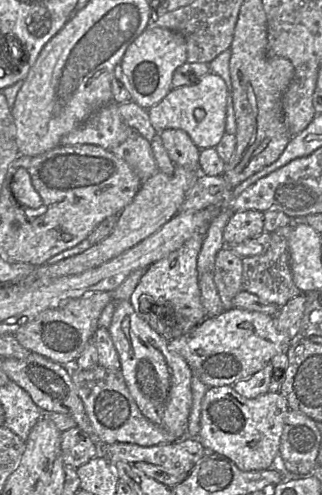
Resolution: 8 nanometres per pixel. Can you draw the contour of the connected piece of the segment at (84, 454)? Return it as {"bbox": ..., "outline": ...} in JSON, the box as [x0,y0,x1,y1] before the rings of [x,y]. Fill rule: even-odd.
{"bbox":[60,427,101,468],"outline":[[[77,427],[61,432],[60,449],[64,465],[72,468],[79,468],[101,454],[99,445]]]}

